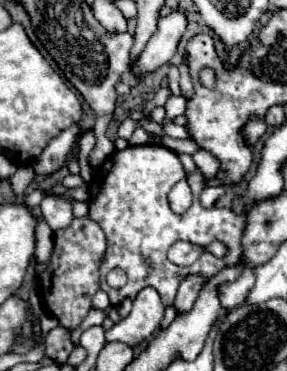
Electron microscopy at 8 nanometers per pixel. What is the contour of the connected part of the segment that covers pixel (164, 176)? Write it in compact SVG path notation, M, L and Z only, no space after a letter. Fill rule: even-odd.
M145 144L145 146L127 146L125 150L115 150L95 172L89 184L89 216L103 228L107 236L107 252L105 262L101 264L101 290L109 294L113 306L117 306L123 298L135 298L135 294L145 288L153 286L159 294L163 304L173 304L175 292L181 280L189 274L203 274L211 278L223 266L235 266L241 256L241 234L245 228L245 218L239 218L233 210L219 210L219 208L203 208L199 204L199 194L203 190L203 174L197 170L195 174L187 176L187 182L193 192L193 204L185 214L173 214L169 208L167 194L169 190L185 178L183 164L179 156L159 144ZM175 240L187 240L201 246L207 246L211 240L219 240L227 246L227 254L223 258L215 258L213 254L203 252L193 266L177 266L169 262L167 250ZM121 268L127 274L127 284L123 288L111 288L105 282L109 270Z

